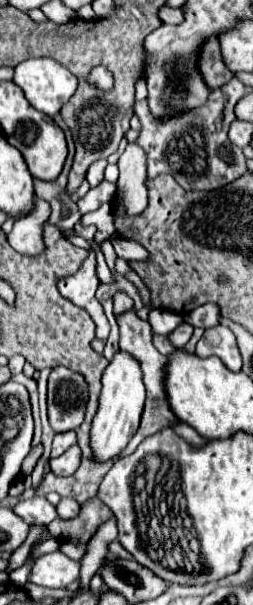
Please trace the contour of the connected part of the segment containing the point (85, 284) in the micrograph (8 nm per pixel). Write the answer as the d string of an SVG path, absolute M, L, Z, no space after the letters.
M88 256L86 262L80 266L80 270L76 274L72 274L70 278L62 278L58 280L58 290L64 298L68 298L70 302L74 302L76 306L84 308L90 318L96 324L96 330L100 332L100 338L106 340L110 334L110 324L104 316L102 304L94 298L94 292L98 288L98 276L96 276L96 256Z

